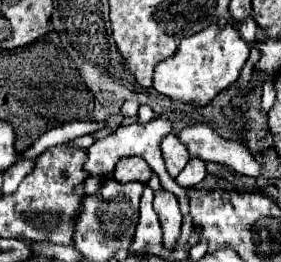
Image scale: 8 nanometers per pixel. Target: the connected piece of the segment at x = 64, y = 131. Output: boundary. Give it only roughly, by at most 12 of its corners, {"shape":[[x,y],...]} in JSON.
{"shape":[[72,121],[40,136],[25,159],[105,127],[106,121]]}

